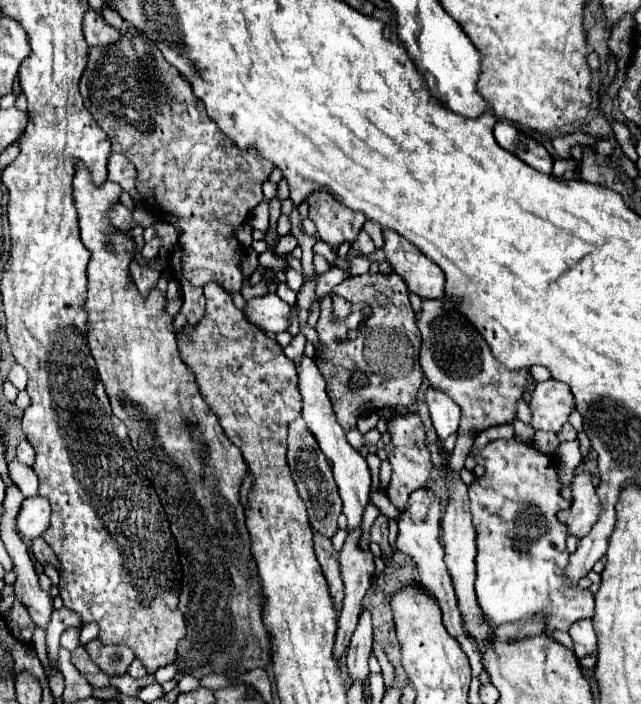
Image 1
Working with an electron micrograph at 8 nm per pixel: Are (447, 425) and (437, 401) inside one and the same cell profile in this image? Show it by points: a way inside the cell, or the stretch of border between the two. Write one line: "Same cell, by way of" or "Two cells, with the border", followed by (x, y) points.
Same cell, by way of (441, 412)

